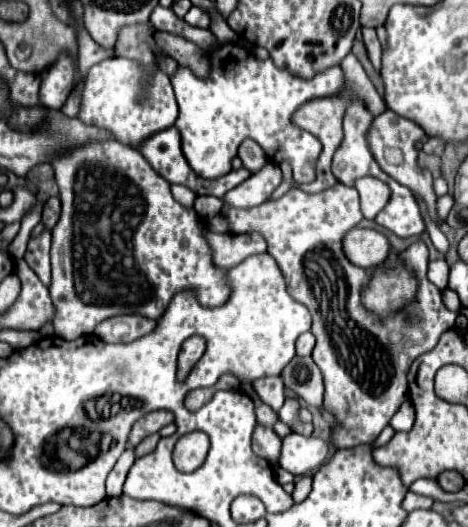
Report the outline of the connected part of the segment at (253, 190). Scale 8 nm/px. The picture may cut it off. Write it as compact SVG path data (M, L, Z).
M267 163L261 171L253 173L245 183L237 185L233 191L225 193L223 201L229 207L239 207L239 209L251 209L267 199L271 199L271 193L279 187L281 183L281 169L277 165Z

